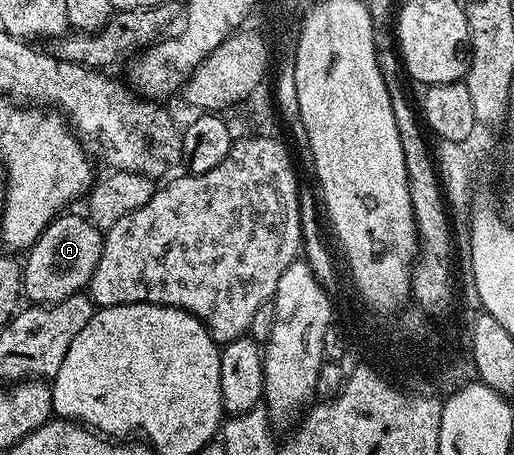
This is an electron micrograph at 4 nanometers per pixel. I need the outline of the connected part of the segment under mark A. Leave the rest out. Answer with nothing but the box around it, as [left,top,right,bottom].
[22,214,104,304]

